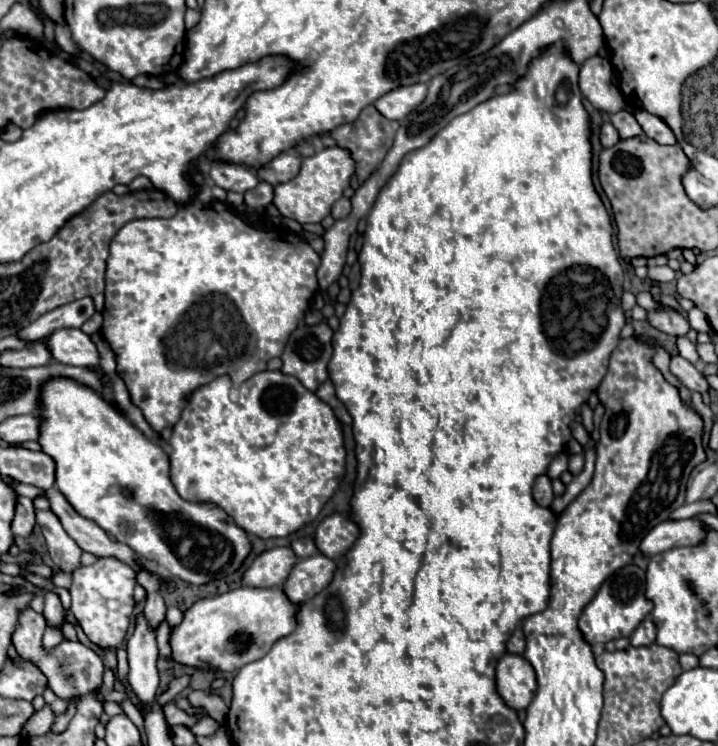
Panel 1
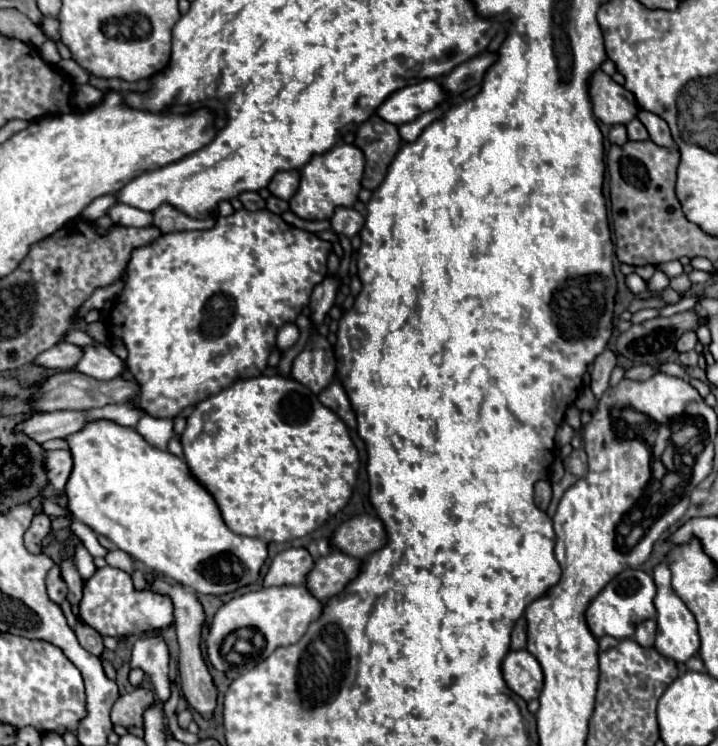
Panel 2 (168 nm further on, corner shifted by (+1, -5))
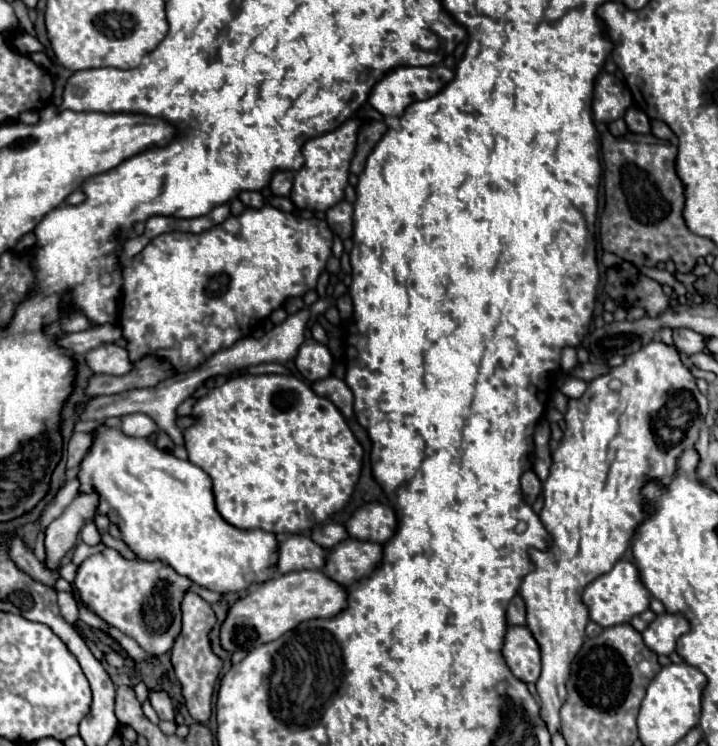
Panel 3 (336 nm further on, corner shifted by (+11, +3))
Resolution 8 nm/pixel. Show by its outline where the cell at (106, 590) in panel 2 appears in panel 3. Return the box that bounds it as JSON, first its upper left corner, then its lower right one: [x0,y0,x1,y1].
[75,547,191,655]

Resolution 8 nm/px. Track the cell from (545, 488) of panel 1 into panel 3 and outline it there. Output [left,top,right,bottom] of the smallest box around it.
[521,471,541,505]

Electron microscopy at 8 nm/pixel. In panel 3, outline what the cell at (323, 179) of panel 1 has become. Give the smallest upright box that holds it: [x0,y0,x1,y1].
[291,119,361,211]

